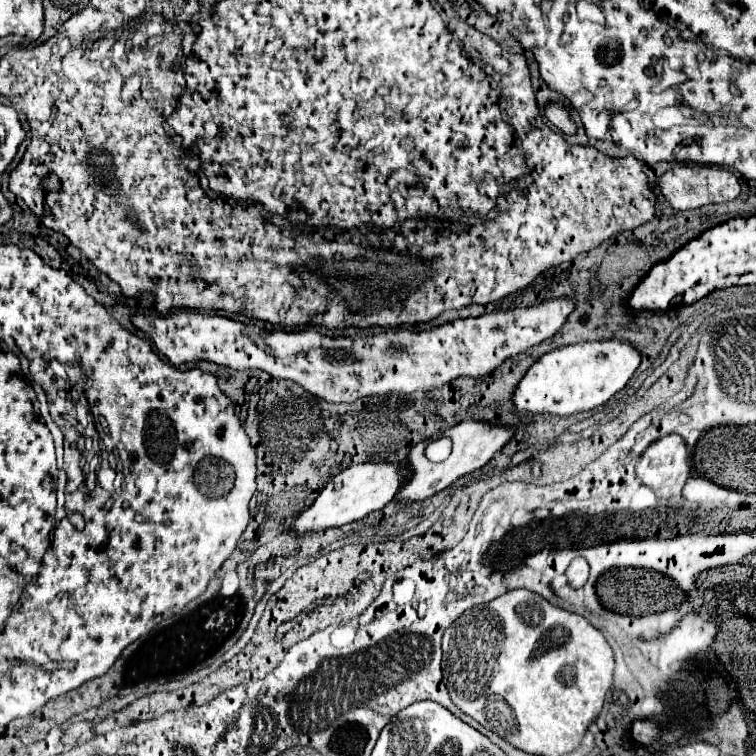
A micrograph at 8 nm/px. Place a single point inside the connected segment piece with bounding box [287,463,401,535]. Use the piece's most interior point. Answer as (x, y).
(360, 489)

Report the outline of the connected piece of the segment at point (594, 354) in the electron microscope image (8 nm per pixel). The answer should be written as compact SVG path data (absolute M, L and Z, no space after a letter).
M587 341L551 351L533 363L531 371L519 381L511 403L517 411L543 413L553 417L567 417L575 413L587 413L605 405L617 391L621 391L635 369L641 363L641 355L621 341Z

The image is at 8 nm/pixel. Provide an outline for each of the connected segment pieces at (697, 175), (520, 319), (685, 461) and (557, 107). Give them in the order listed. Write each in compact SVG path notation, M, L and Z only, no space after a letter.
M675 167L659 179L659 187L673 209L697 209L709 203L725 203L741 193L737 177L721 167Z
M551 299L541 305L515 309L515 311L495 311L481 317L457 319L447 325L435 327L431 331L385 331L367 337L325 337L317 331L301 331L301 333L285 333L285 331L263 331L255 323L241 323L227 317L209 317L209 315L173 315L155 319L151 315L133 315L131 323L153 337L159 353L163 353L175 367L191 361L209 361L231 369L261 369L277 379L289 379L305 387L311 395L325 399L329 403L353 403L363 397L383 395L383 393L403 393L413 395L417 391L431 391L451 383L457 377L483 377L489 375L495 367L499 367L505 359L515 357L533 345L553 337L567 315L573 311L571 299Z
M679 435L651 443L637 463L637 477L643 485L651 487L659 499L681 493L689 475L691 457Z
M549 103L545 107L545 117L567 135L573 135L577 131L577 125L569 119L569 113L567 113L563 103Z

